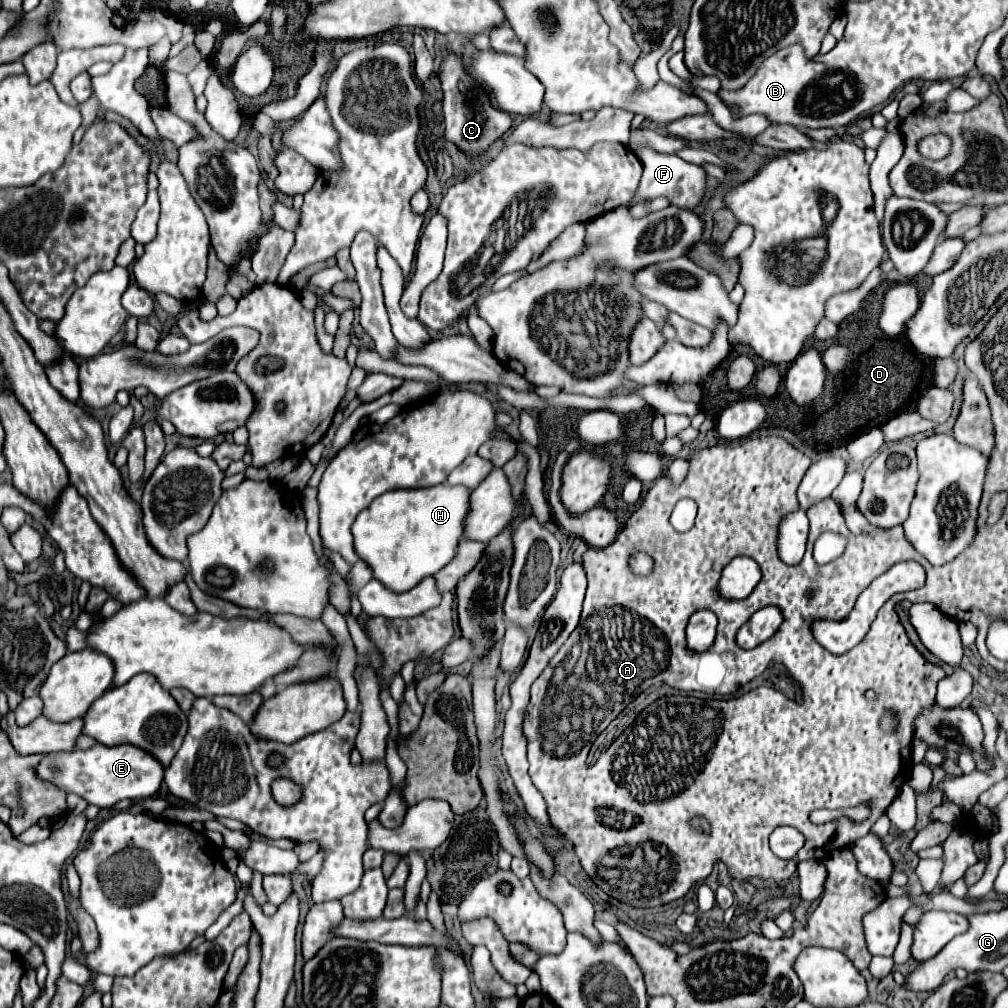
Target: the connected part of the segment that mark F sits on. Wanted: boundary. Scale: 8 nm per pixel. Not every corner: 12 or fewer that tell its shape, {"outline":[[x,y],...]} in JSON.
{"outline":[[647,144],[637,200],[665,196],[693,210],[703,202],[707,172]]}

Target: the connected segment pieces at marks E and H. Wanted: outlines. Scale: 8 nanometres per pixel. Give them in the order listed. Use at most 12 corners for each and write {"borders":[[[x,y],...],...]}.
{"borders":[[[133,744],[51,752],[39,778],[89,804],[147,800],[163,764]],[[469,488],[391,490],[359,512],[355,552],[411,590],[455,558]]]}

